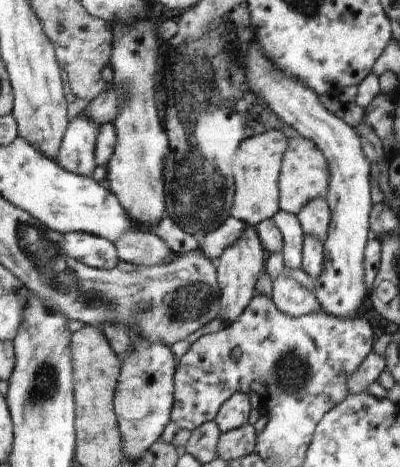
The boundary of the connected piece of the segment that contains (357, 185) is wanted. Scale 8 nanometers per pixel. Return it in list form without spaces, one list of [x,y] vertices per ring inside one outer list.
[[[254,38],[247,50],[247,80],[245,88],[257,92],[261,100],[285,122],[306,139],[311,139],[325,155],[330,166],[330,188],[326,196],[331,210],[330,233],[324,242],[325,260],[321,276],[314,284],[313,293],[327,314],[337,318],[355,318],[365,302],[367,287],[363,282],[363,252],[370,236],[371,184],[369,170],[372,162],[363,156],[359,138],[354,127],[342,118],[327,112],[319,102],[319,96],[297,78],[277,70],[273,62],[263,54],[263,49]]]

